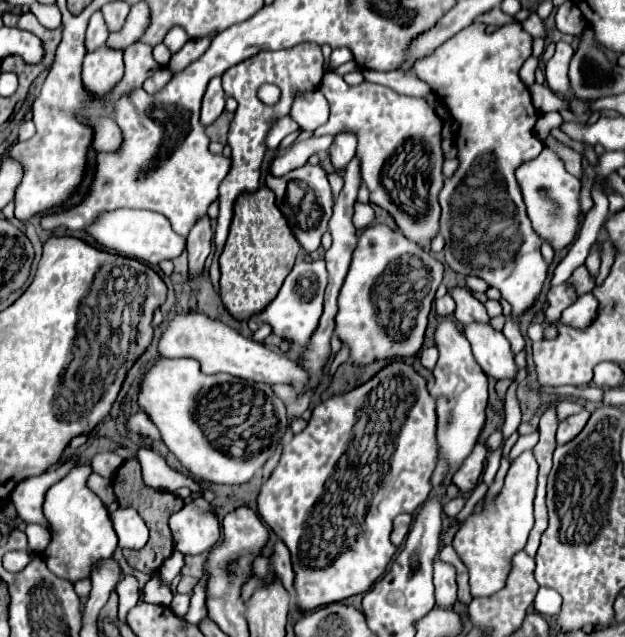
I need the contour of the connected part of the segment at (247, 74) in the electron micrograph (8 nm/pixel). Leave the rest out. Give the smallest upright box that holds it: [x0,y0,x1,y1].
[214,42,322,264]

